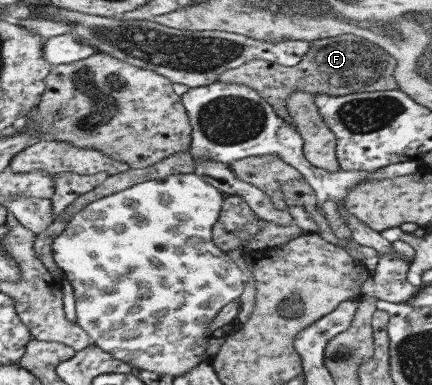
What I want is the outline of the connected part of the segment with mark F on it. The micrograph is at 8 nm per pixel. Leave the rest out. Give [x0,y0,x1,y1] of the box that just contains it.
[217,35,399,129]

